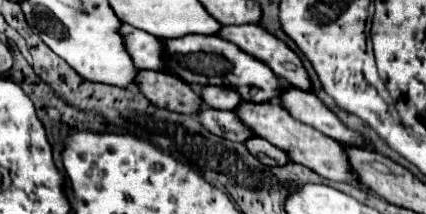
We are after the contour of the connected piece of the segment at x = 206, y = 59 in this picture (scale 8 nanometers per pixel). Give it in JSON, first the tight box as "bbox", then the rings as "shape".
{"bbox":[160,34,282,102],"shape":[[[192,34],[192,36],[180,36],[176,40],[164,40],[160,38],[160,42],[164,44],[164,70],[168,74],[174,74],[176,78],[188,82],[190,86],[204,86],[204,84],[222,84],[222,86],[228,86],[232,90],[236,90],[244,100],[250,100],[250,102],[268,102],[268,100],[278,100],[280,96],[280,90],[282,86],[278,84],[278,78],[272,74],[272,70],[256,60],[254,56],[242,52],[236,44],[228,42],[228,40],[222,40],[220,36],[200,36],[200,34]]]}

